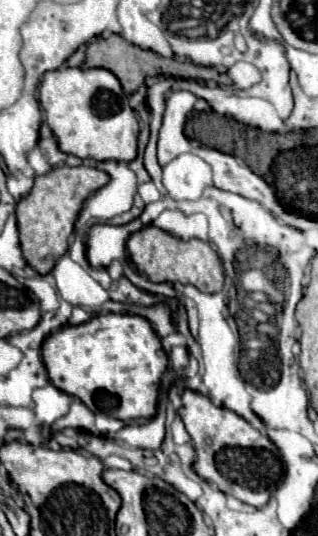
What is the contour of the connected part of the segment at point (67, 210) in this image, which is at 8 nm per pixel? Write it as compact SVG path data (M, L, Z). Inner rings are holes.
M59 165L37 179L39 181L35 181L37 185L33 187L33 193L29 193L29 197L25 197L17 203L17 225L19 225L19 239L21 239L21 249L23 249L25 261L37 273L45 275L53 269L55 261L61 255L65 255L65 251L69 247L69 237L73 233L75 219L81 211L83 201L93 191L97 191L101 185L105 185L109 181L109 175L95 167Z

